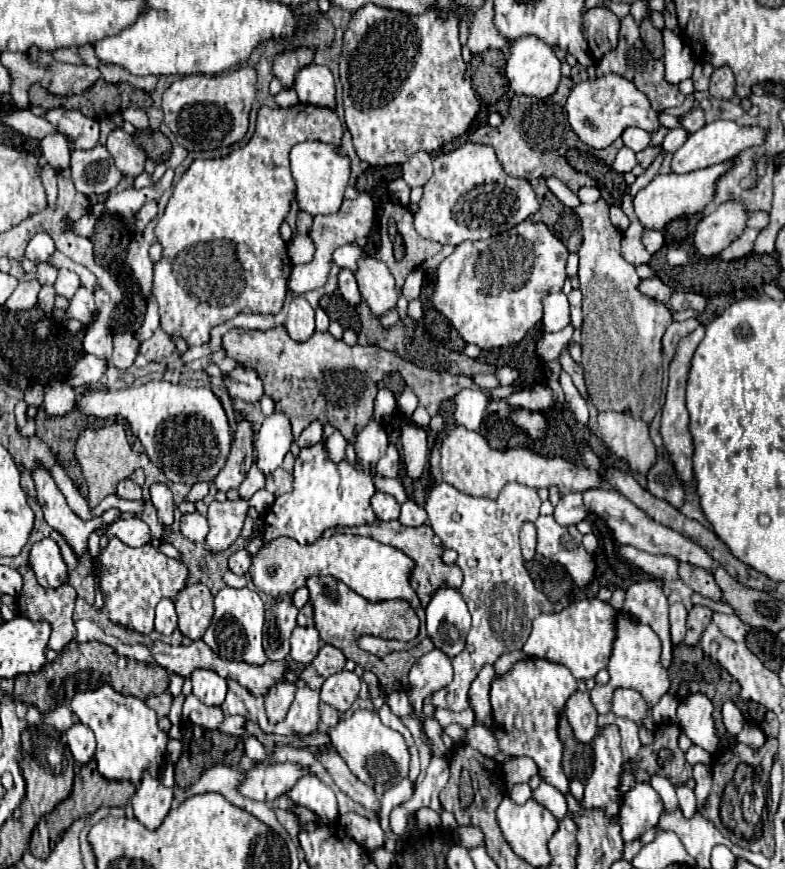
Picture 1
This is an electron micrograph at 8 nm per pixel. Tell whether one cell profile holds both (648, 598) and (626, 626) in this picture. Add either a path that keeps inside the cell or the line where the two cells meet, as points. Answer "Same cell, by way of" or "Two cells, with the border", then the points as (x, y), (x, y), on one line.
Two cells, with the border (621, 612), (636, 618), (641, 624), (650, 626), (659, 635), (662, 642), (661, 664), (663, 668), (667, 669)

